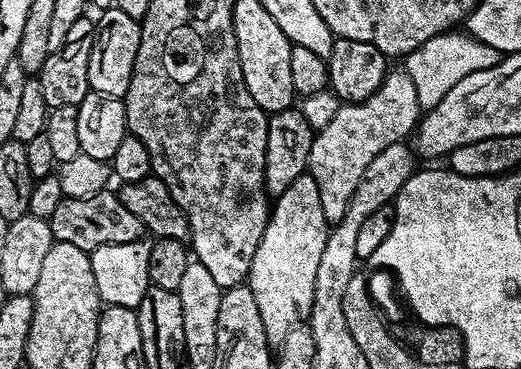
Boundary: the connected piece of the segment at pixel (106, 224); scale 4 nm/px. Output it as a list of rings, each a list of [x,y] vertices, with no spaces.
[[[105,192],[98,196],[86,196],[86,200],[65,198],[54,211],[54,216],[48,219],[52,229],[52,237],[58,242],[69,242],[74,248],[82,248],[89,252],[97,250],[106,244],[130,244],[139,242],[145,237],[146,231],[142,220],[122,204],[119,193]]]

